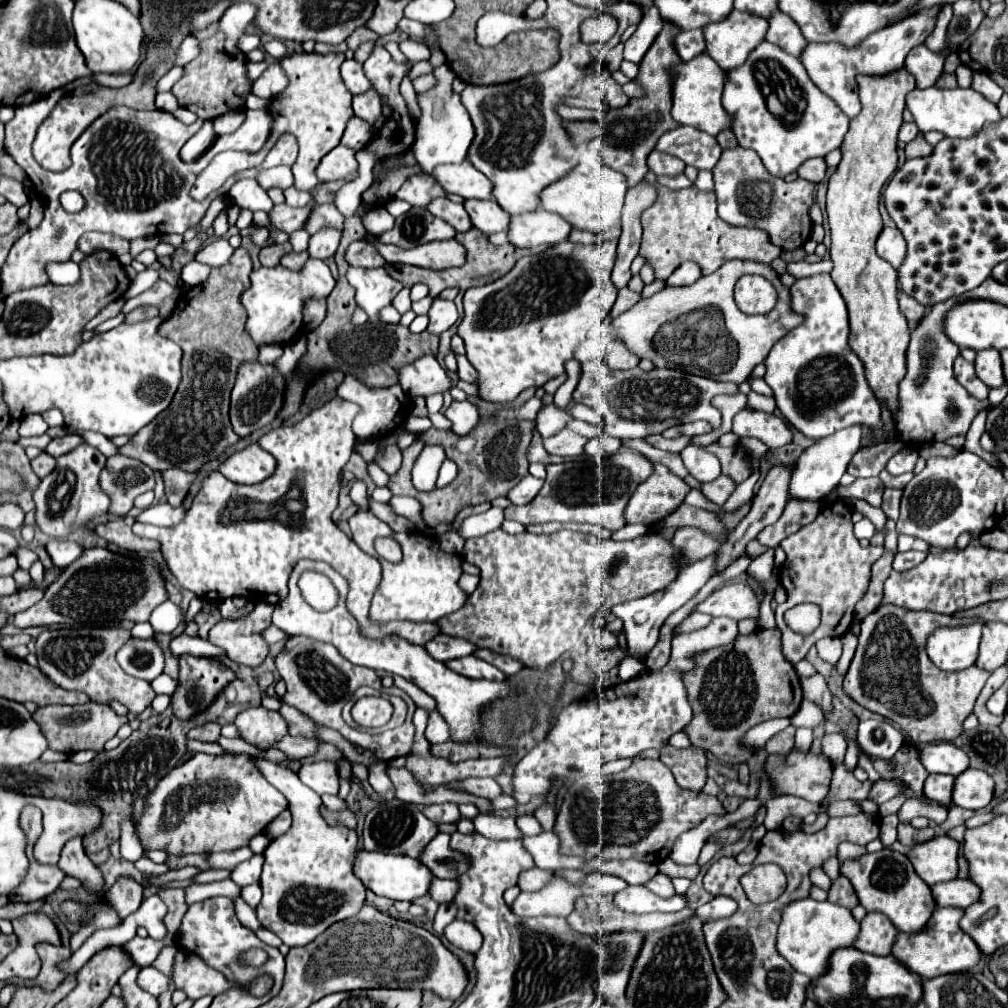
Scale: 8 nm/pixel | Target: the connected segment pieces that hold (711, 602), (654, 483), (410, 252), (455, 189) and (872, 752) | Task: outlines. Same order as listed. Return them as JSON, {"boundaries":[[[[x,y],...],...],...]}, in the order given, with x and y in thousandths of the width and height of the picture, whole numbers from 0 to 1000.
{"boundaries":[[[[726,578],[704,588],[696,598],[690,600],[690,606],[704,608],[706,612],[724,612],[728,616],[738,612],[752,614],[752,596],[742,580]]],[[[651,459],[649,469],[631,483],[629,491],[625,493],[619,517],[625,519],[641,519],[641,523],[647,523],[667,507],[671,507],[679,493],[683,491],[685,483],[663,467],[663,463]]],[[[369,233],[361,235],[361,239],[371,241],[375,251],[385,261],[403,261],[403,263],[415,263],[415,265],[425,265],[425,267],[442,267],[442,265],[456,265],[462,259],[462,247],[452,237],[427,239],[411,247],[399,247],[399,245],[375,241],[375,237]]],[[[468,162],[437,164],[429,172],[442,191],[452,191],[460,197],[490,197],[490,182],[472,170]]],[[[853,715],[851,719],[851,743],[869,753],[885,753],[897,739],[897,729],[883,715]]]]}

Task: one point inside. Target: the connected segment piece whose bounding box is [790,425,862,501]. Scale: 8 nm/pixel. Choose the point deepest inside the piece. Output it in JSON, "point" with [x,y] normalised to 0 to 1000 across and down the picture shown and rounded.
{"point":[813,465]}

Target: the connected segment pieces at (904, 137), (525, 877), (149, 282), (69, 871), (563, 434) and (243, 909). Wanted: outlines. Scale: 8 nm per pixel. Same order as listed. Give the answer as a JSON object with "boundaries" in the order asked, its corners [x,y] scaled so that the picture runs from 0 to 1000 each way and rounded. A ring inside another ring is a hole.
{"boundaries":[[[[897,122],[897,124],[893,126],[891,140],[895,140],[895,142],[903,142],[909,134],[911,134],[911,126],[909,126],[907,122]]],[[[530,860],[522,866],[518,866],[518,870],[514,872],[514,880],[518,884],[532,884],[532,882],[538,882],[546,872],[548,872],[546,864],[538,864],[538,862]]],[[[146,266],[142,270],[137,271],[130,279],[128,286],[122,293],[122,296],[126,298],[141,291],[145,286],[151,285],[157,277],[158,270],[156,268]]],[[[71,830],[65,834],[65,838],[62,840],[58,860],[62,860],[65,868],[77,870],[83,876],[83,880],[87,880],[91,886],[97,886],[95,894],[99,892],[103,872],[101,866],[95,862],[95,858],[85,850],[81,840],[81,830]]],[[[558,426],[554,432],[540,436],[540,445],[548,451],[558,451],[558,453],[571,453],[579,449],[579,441],[581,441],[581,434],[571,432],[565,426]]],[[[234,892],[234,894],[232,894],[232,900],[234,900],[234,910],[236,910],[244,920],[248,920],[250,924],[258,922],[258,916],[256,916],[254,904],[252,904],[242,892]]]]}

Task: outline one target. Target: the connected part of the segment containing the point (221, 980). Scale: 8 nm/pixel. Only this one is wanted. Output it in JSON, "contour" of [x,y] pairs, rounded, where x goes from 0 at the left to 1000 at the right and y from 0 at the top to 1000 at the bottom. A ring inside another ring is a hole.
{"contour":[[[181,941],[175,943],[175,951],[171,959],[171,973],[175,975],[175,981],[181,981],[190,993],[202,987],[214,989],[226,981],[226,973],[218,963],[200,955],[196,947],[188,947]]]}

